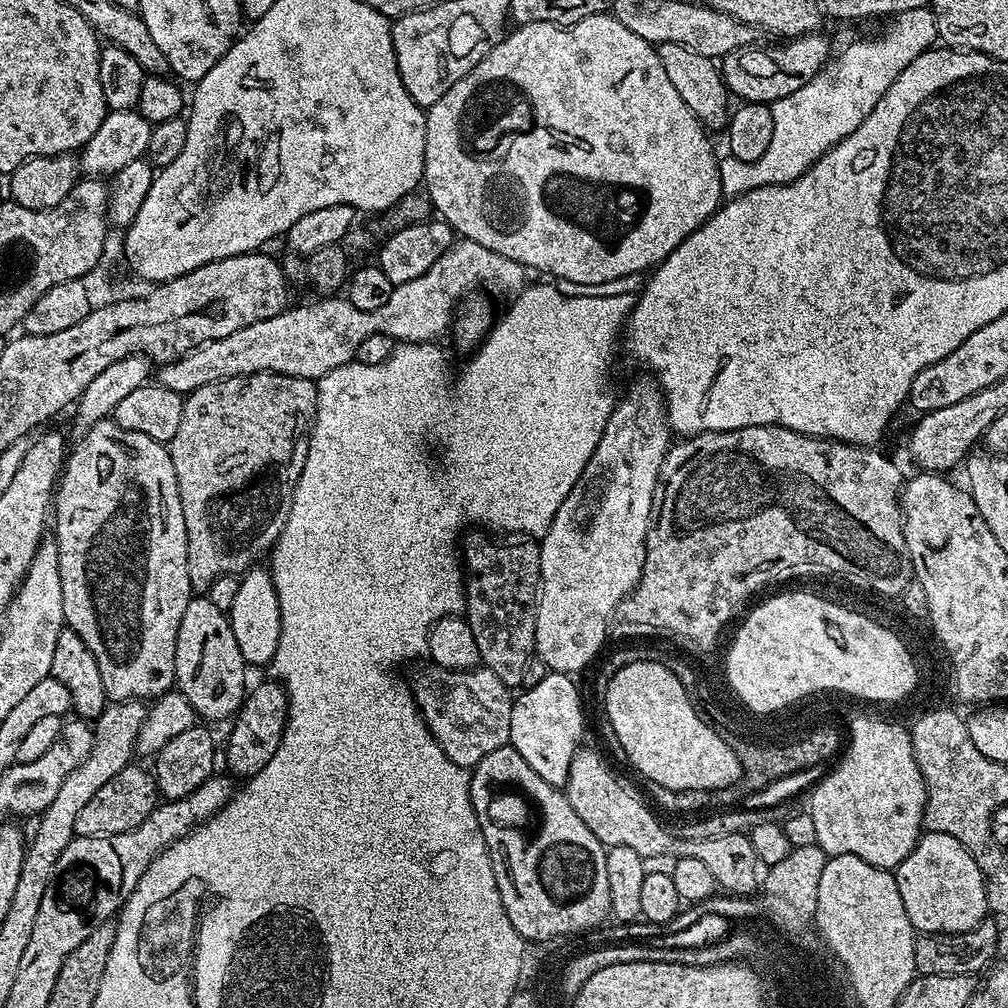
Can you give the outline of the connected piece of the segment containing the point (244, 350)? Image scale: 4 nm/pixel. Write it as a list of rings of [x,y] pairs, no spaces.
[[[463,238],[455,242],[449,243],[442,258],[438,258],[438,262],[434,262],[434,266],[430,266],[422,278],[395,285],[390,302],[378,310],[363,312],[347,298],[316,298],[313,304],[300,304],[297,308],[289,306],[274,318],[266,318],[242,330],[234,330],[234,334],[226,334],[226,338],[200,344],[182,358],[159,365],[158,382],[163,388],[181,394],[219,380],[249,376],[255,372],[277,372],[283,376],[297,376],[315,382],[330,370],[353,363],[362,342],[371,336],[390,336],[393,341],[405,344],[439,341],[439,336],[449,331],[460,301],[473,290],[479,289],[476,287],[483,280],[488,280],[490,291],[507,298],[524,291],[524,265],[510,258],[502,258],[502,254],[494,254],[494,250],[478,246],[478,242]]]

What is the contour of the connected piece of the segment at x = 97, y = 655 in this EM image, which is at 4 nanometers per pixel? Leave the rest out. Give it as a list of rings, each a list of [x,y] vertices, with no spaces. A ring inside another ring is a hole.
[[[109,418],[99,420],[85,436],[75,441],[76,449],[67,453],[62,475],[58,480],[58,489],[54,494],[54,539],[58,546],[58,570],[62,574],[62,614],[65,625],[90,646],[90,654],[98,662],[98,671],[102,673],[102,682],[106,686],[109,701],[138,700],[151,702],[163,692],[169,691],[176,682],[176,639],[178,626],[182,626],[182,614],[186,614],[186,606],[194,598],[190,586],[190,574],[186,562],[186,518],[182,518],[182,498],[178,494],[178,478],[174,474],[174,462],[170,458],[167,447],[154,438],[146,438],[146,434],[138,434],[134,430],[126,430]]]

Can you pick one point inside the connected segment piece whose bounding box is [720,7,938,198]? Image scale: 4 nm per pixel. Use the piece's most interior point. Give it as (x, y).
(831, 106)

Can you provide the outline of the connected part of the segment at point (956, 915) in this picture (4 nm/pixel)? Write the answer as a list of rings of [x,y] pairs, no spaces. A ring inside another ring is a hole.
[[[925,831],[914,850],[910,850],[908,857],[895,868],[894,875],[898,882],[898,894],[902,894],[902,906],[906,906],[906,914],[917,933],[974,932],[989,915],[986,902],[988,891],[982,870],[978,870],[978,862],[974,862],[966,846],[962,846],[958,838],[950,838],[950,834]]]

